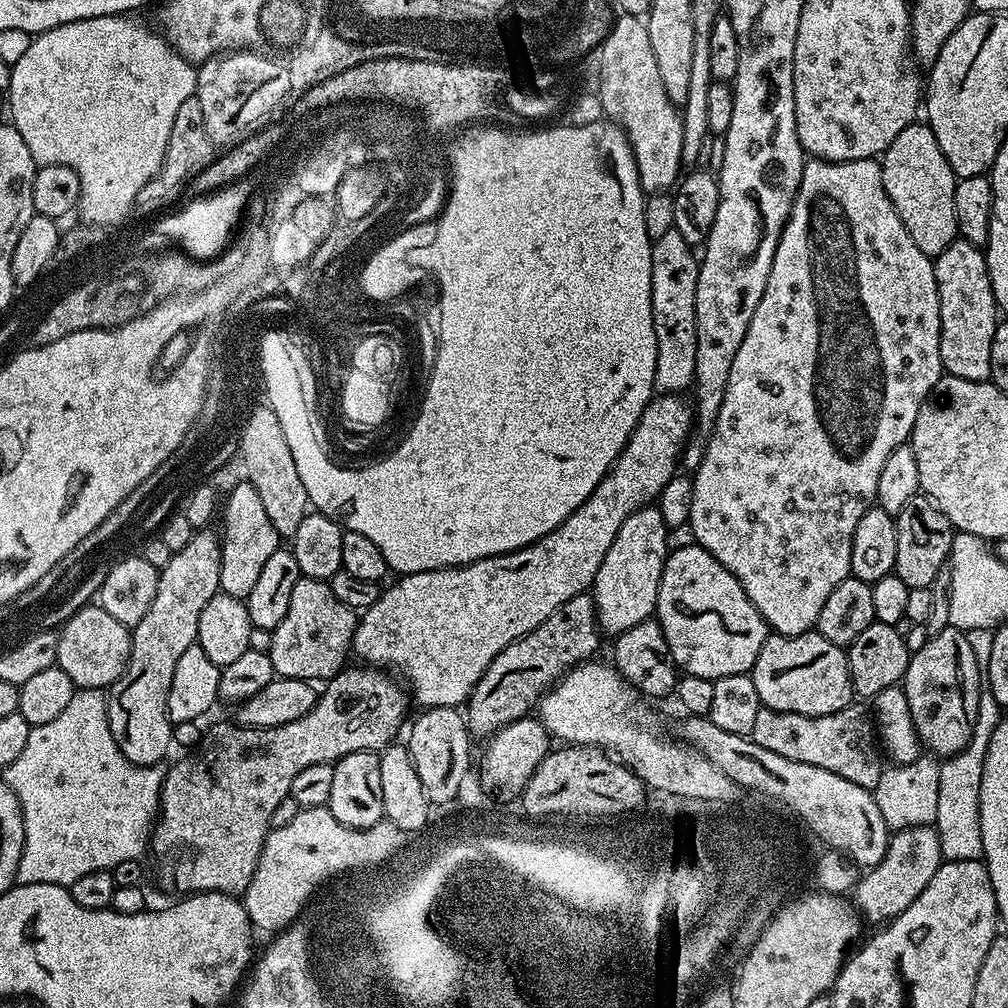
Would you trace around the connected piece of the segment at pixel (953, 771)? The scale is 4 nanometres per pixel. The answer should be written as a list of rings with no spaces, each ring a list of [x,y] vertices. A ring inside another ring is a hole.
[[[987,692],[981,693],[978,714],[975,716],[974,734],[962,751],[947,757],[940,765],[938,780],[937,809],[934,820],[939,834],[940,854],[944,860],[970,861],[983,857],[981,836],[981,814],[978,796],[981,793],[982,771],[990,738],[1004,718],[1003,707]]]

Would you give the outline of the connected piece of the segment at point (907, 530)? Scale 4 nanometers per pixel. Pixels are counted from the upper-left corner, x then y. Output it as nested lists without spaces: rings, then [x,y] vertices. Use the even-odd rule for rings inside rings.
[[[918,494],[895,517],[898,534],[898,554],[894,575],[902,578],[908,588],[931,588],[938,570],[949,563],[952,555],[952,523],[942,514],[942,510],[923,494]]]

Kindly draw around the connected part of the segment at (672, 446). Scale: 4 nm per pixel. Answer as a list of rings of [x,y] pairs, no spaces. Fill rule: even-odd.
[[[679,395],[660,396],[649,402],[646,410],[642,410],[642,418],[638,418],[638,426],[634,426],[634,434],[630,434],[622,454],[613,462],[602,482],[598,482],[594,494],[590,494],[590,498],[586,498],[586,502],[582,502],[582,506],[578,506],[578,510],[574,510],[574,514],[550,534],[516,552],[482,558],[478,562],[460,564],[457,568],[409,572],[401,575],[397,584],[385,587],[378,602],[363,609],[359,617],[351,655],[357,656],[360,659],[357,661],[365,665],[387,670],[399,677],[411,699],[415,703],[417,700],[421,709],[463,705],[482,674],[486,674],[486,666],[490,666],[510,642],[530,634],[530,630],[546,622],[558,606],[591,589],[598,566],[602,566],[602,558],[606,558],[606,550],[610,550],[614,538],[618,538],[618,530],[622,530],[622,522],[638,509],[651,505],[655,501],[652,499],[671,482],[676,467],[681,467],[684,445],[694,428],[693,409],[689,401],[687,404],[680,399],[684,398]]]

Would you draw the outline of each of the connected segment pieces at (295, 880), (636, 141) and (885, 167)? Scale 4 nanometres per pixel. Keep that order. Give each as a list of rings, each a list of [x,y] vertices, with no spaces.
[[[327,806],[303,809],[286,826],[272,828],[266,838],[256,873],[246,893],[248,918],[252,921],[253,929],[260,931],[261,928],[264,932],[270,932],[269,934],[282,932],[304,911],[311,901],[308,899],[311,898],[312,891],[323,880],[331,881],[337,869],[345,868],[345,865],[361,865],[365,870],[372,870],[375,864],[390,859],[396,851],[399,853],[405,840],[405,833],[400,832],[398,826],[394,826],[389,820],[380,820],[373,828],[351,828],[338,822],[338,818],[334,818]]]
[[[619,15],[600,49],[602,57],[596,75],[596,93],[605,115],[627,135],[635,155],[640,186],[645,193],[667,191],[677,183],[678,172],[682,170],[683,117],[666,94],[654,50],[651,49],[647,23],[641,17]]]
[[[917,122],[906,126],[894,142],[884,152],[880,160],[882,186],[906,226],[906,234],[914,238],[918,250],[933,258],[940,256],[946,246],[957,239],[956,215],[954,214],[954,190],[958,177],[946,162],[934,130],[926,122]]]

